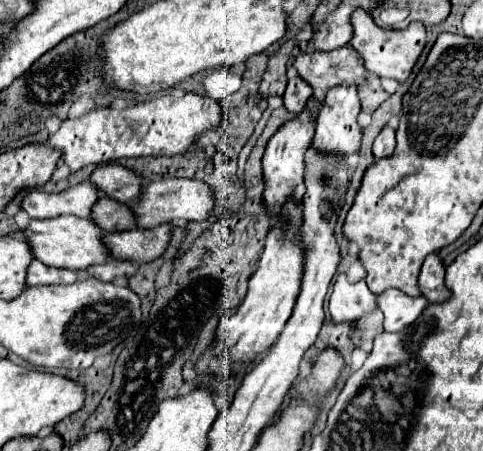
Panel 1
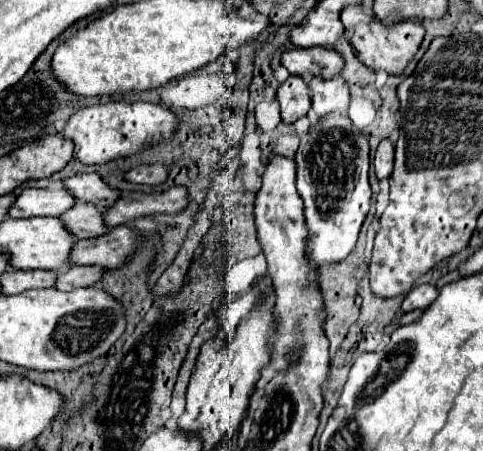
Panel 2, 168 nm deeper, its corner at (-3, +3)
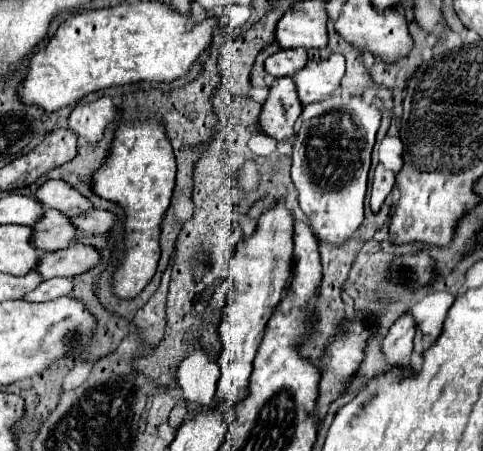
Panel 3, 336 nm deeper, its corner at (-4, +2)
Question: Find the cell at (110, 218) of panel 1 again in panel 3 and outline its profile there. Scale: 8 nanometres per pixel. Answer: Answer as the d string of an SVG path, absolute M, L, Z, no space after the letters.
M46 209L42 219L34 225L34 245L46 251L66 249L76 243L78 229L72 219L56 209Z

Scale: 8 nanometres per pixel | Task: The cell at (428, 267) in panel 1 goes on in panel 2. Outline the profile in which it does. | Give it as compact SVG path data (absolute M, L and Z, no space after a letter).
M423 284L423 286L413 288L413 290L405 296L403 304L399 306L399 310L397 310L397 320L399 320L403 314L411 312L411 310L425 310L425 308L429 308L429 306L435 302L437 294L439 294L437 288L431 286L431 284Z

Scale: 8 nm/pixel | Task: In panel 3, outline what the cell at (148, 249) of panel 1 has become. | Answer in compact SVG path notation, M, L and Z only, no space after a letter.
M76 243L62 251L44 253L36 271L40 271L44 279L74 277L74 275L80 275L80 273L96 267L100 263L100 259L102 259L102 255L94 245Z

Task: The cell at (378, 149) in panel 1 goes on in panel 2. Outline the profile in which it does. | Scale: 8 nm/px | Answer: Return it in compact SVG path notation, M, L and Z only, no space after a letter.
M383 140L375 152L375 176L377 180L385 180L393 172L393 144L389 140Z

